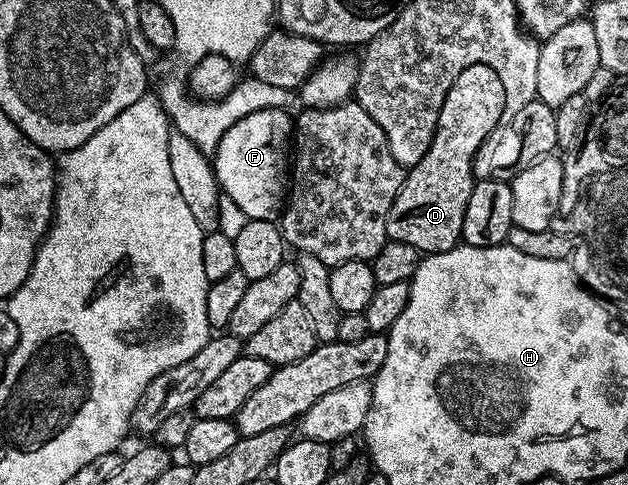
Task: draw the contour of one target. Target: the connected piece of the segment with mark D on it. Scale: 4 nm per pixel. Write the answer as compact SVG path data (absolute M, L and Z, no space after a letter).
M486 64L467 66L455 78L439 110L437 129L433 131L427 154L405 173L405 181L387 218L386 237L408 242L422 254L446 252L457 247L463 230L463 214L475 183L473 160L479 146L497 128L505 109L503 78Z

